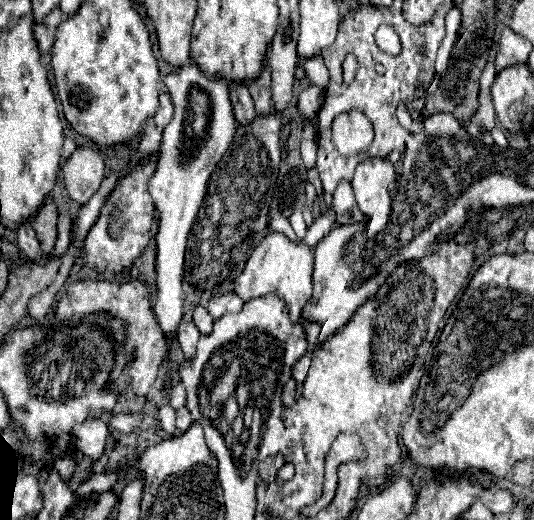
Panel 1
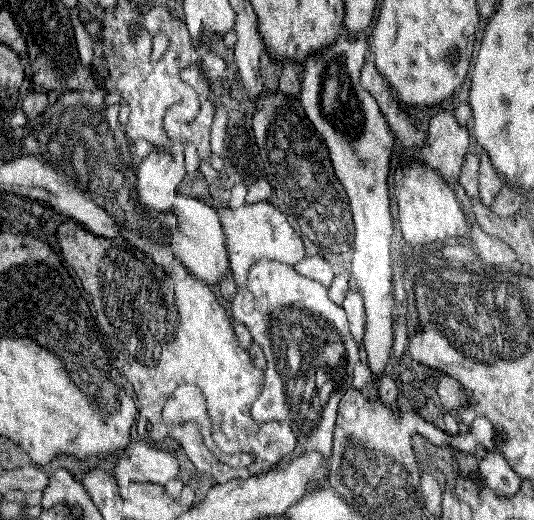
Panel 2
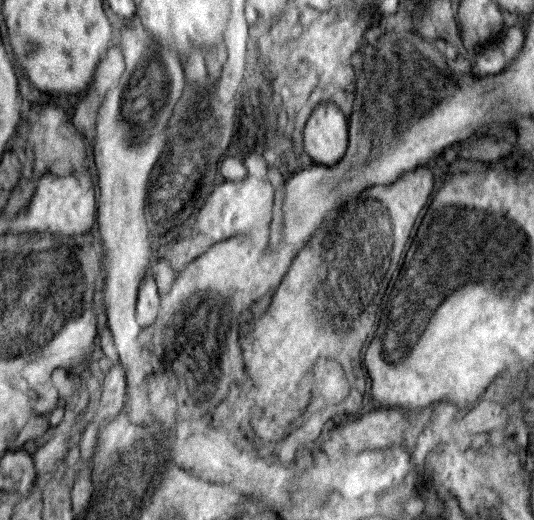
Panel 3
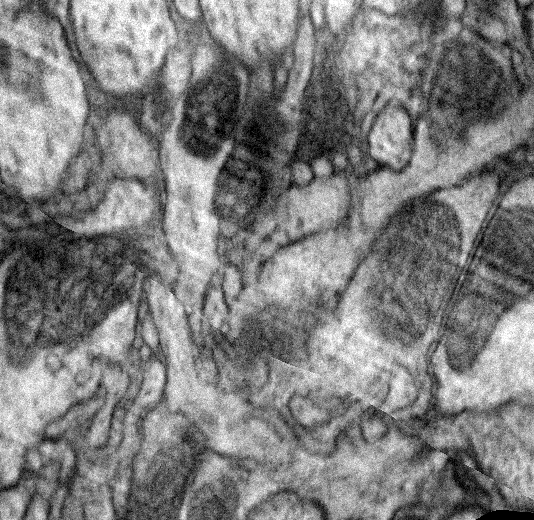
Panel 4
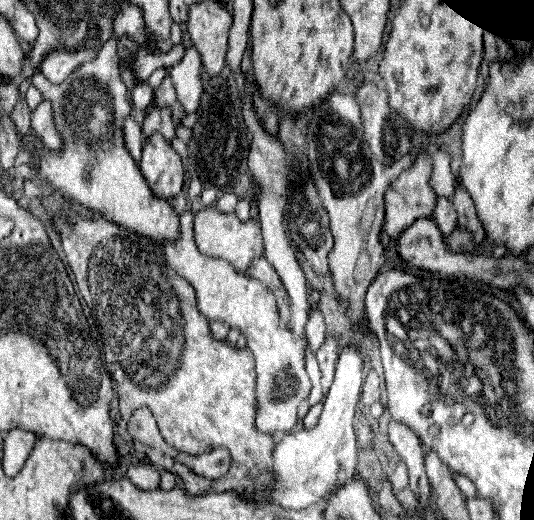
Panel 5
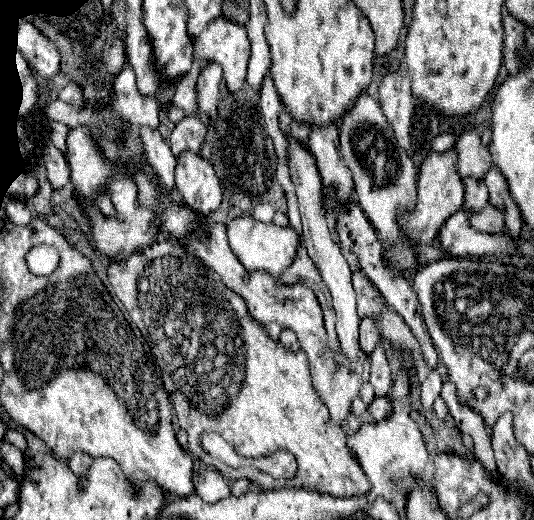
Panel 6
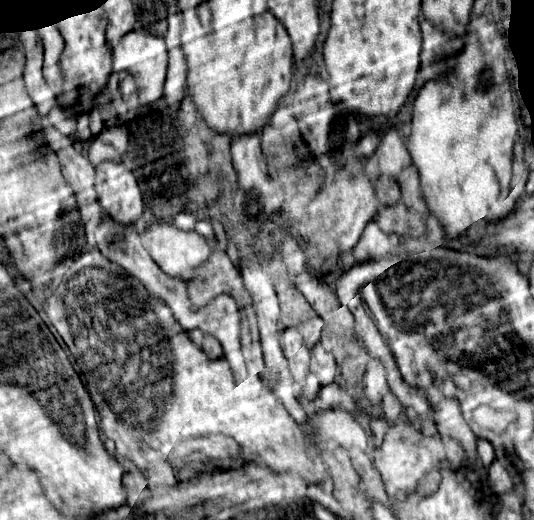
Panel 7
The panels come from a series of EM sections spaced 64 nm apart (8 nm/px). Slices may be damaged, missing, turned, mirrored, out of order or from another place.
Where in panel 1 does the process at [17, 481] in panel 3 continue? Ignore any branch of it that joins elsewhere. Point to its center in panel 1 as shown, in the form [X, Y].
[57, 500]

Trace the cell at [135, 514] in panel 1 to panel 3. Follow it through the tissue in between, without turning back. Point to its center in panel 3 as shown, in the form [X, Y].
[81, 491]

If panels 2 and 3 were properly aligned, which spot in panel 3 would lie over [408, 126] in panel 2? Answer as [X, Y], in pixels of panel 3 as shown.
[79, 116]

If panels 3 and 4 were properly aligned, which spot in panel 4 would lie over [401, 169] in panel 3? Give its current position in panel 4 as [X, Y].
[467, 174]

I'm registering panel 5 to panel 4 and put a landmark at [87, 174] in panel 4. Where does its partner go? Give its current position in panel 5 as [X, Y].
[463, 216]

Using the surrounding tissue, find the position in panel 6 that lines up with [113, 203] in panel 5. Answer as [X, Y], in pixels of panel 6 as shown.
[154, 226]

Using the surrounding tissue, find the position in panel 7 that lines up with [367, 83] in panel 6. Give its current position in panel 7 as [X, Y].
[286, 91]

